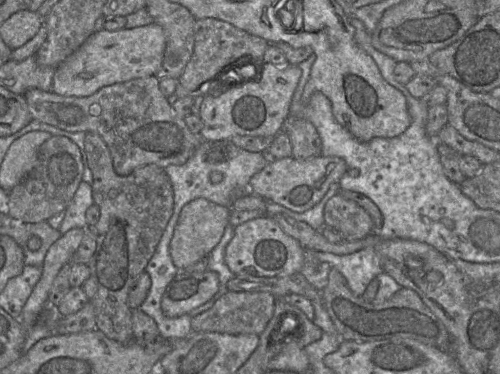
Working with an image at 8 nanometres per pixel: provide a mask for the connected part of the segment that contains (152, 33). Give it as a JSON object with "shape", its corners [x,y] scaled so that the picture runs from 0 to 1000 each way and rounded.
{"shape":[[[312,61],[232,83],[192,80],[144,147],[110,182],[104,249],[176,259],[206,233],[310,201],[326,166],[332,107]]]}

